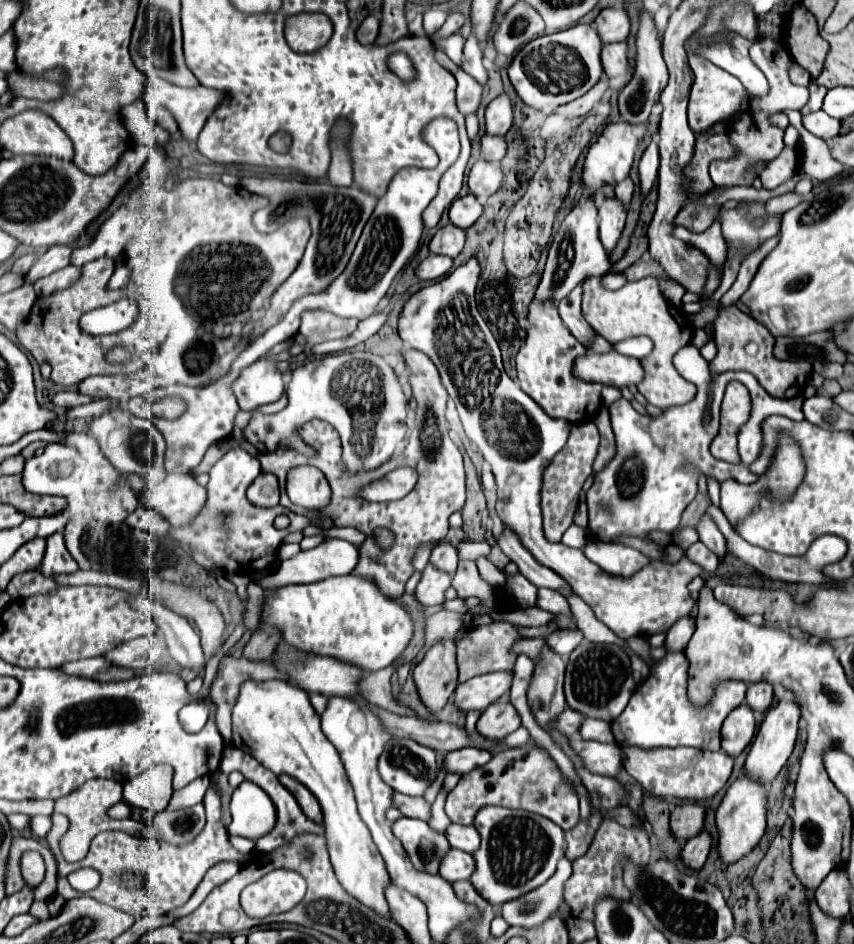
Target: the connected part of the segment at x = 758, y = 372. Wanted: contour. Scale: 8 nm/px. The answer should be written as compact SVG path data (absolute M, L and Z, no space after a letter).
M735 306L719 308L719 316L713 322L713 338L717 344L717 356L713 362L709 362L713 372L727 372L727 370L745 370L751 372L759 384L775 398L795 398L803 392L809 374L811 374L811 364L809 362L783 362L773 358L773 344L775 338L767 328L763 328L759 322L743 314Z

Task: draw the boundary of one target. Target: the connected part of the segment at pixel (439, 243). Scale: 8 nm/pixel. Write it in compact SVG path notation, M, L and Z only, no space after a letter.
M447 224L435 232L429 250L433 254L445 254L457 258L465 246L465 240L467 240L467 232L463 228L457 228L455 224Z

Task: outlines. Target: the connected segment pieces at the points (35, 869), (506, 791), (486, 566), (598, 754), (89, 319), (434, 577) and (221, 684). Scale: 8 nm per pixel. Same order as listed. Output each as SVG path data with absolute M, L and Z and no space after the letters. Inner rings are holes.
M27 851L23 854L21 857L21 873L32 874L31 877L35 877L35 874L38 874L38 879L44 878L45 864L38 852Z
M533 742L513 748L507 752L499 752L493 756L493 760L485 766L479 766L471 770L469 774L463 774L459 784L449 792L445 814L455 824L473 824L473 818L479 808L489 804L499 804L503 808L519 808L527 812L541 814L549 820L553 820L557 826L561 826L565 832L575 828L579 822L579 798L573 792L569 784L563 782L559 768L555 768L555 762L551 756L539 748L531 746Z
M481 557L476 562L480 576L484 581L493 587L501 587L505 584L506 578L488 558ZM500 585L500 586L499 586Z
M575 738L571 740L571 746L579 756L583 756L583 762L591 772L597 772L603 776L617 776L623 770L617 744L585 742Z
M129 296L121 298L111 306L87 312L81 318L81 328L89 334L115 334L119 330L129 328L135 322L135 318L139 314L137 308L139 306L135 304L133 298L129 298Z
M427 564L423 570L423 578L417 584L415 596L423 606L437 606L445 602L445 590L451 586L451 574L439 572L433 564Z
M225 656L219 662L217 674L211 684L211 698L217 702L217 730L221 732L225 744L231 744L231 708L239 694L239 684L243 680L271 680L281 678L285 680L283 672L277 672L267 662L255 662L247 658Z

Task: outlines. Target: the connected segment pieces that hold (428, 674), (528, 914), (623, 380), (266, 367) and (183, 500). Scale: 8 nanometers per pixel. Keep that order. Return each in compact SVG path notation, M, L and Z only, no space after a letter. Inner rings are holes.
M443 638L435 642L413 670L415 684L423 704L437 712L441 710L457 686L457 660L455 640Z
M567 858L561 860L557 866L557 872L547 880L547 884L531 890L529 894L509 900L501 906L501 916L509 926L521 926L521 928L537 928L555 912L559 910L559 904L565 902L565 882L571 876L571 862Z
M587 352L575 360L575 376L587 382L599 382L615 388L629 388L643 380L643 364L619 352L595 354Z
M267 352L257 362L247 366L241 372L239 380L233 382L233 392L237 396L241 410L255 410L261 404L279 400L279 396L283 394L285 386L281 380L281 372L277 372L279 360L275 360L273 356L277 354Z
M171 474L165 482L145 490L139 496L141 506L157 510L171 526L191 522L205 504L205 488L193 476Z

